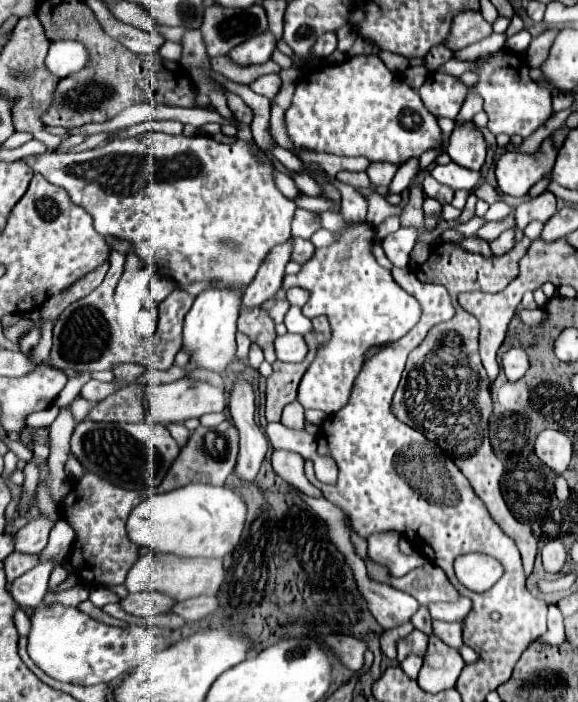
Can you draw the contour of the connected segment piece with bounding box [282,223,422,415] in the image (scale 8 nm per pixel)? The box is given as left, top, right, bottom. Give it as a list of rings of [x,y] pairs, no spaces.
[[[346,223],[346,227],[334,233],[332,245],[316,249],[312,259],[302,265],[300,273],[286,275],[283,279],[282,286],[286,289],[292,285],[310,291],[302,313],[308,319],[318,315],[328,317],[332,329],[332,337],[318,347],[316,359],[306,369],[298,387],[298,401],[306,409],[320,409],[332,415],[344,407],[352,383],[364,365],[366,349],[400,339],[422,315],[420,303],[392,279],[388,269],[378,265],[372,253],[374,237],[376,231],[370,223]]]

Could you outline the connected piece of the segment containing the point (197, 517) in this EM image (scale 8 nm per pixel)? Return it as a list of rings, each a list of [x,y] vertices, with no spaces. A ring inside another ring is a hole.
[[[190,483],[168,493],[152,495],[134,507],[128,517],[128,537],[132,543],[148,547],[152,553],[174,553],[178,557],[224,557],[236,547],[244,523],[246,503],[236,491],[210,483]]]

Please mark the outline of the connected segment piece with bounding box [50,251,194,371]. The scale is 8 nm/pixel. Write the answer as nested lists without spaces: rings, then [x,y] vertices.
[[[112,251],[108,257],[110,269],[100,287],[96,287],[84,299],[72,303],[68,311],[58,317],[58,327],[54,327],[54,345],[50,351],[50,361],[58,369],[74,369],[74,371],[102,371],[112,369],[116,363],[142,363],[148,369],[165,371],[173,363],[177,352],[182,348],[182,321],[192,307],[194,297],[176,289],[168,295],[168,303],[160,305],[160,321],[154,337],[134,337],[122,339],[118,321],[116,321],[116,305],[114,305],[114,289],[124,273],[126,255],[120,251]]]

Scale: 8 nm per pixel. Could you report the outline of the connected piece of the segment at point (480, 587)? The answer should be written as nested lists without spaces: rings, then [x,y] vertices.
[[[484,553],[460,555],[454,561],[454,571],[458,581],[476,593],[490,589],[504,575],[504,567],[494,557]]]

